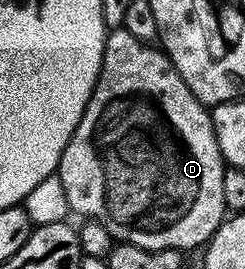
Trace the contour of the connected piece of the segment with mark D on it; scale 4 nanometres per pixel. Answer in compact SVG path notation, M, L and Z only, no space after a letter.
M123 29L109 30L106 37L102 69L98 73L96 88L92 90L92 96L88 102L88 107L98 107L98 105L102 107L98 115L91 116L87 112L84 114L84 123L92 125L92 128L87 131L87 126L81 125L73 133L72 140L68 142L60 158L58 174L62 181L62 189L66 189L69 212L76 214L77 211L78 214L85 215L88 219L97 219L113 235L113 240L138 245L142 249L151 251L174 249L181 253L188 253L191 247L203 248L226 218L224 194L222 193L222 177L226 164L218 149L218 137L214 137L214 125L209 108L200 103L198 97L194 97L194 93L190 93L190 85L186 85L186 81L182 81L178 69L174 69L174 65L159 46L138 41L134 37L134 33Z

